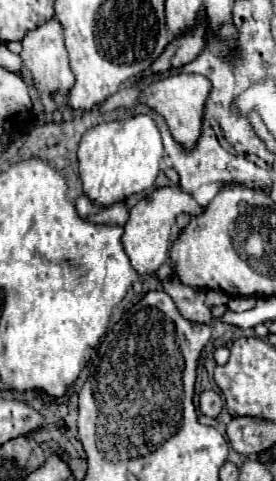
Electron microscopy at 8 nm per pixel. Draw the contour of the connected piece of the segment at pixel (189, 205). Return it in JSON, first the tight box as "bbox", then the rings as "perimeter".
{"bbox":[122,187,204,275],"perimeter":[[[178,187],[156,189],[146,199],[138,201],[130,209],[130,217],[128,217],[126,225],[124,225],[124,235],[122,235],[124,251],[126,251],[132,267],[136,269],[136,273],[138,275],[156,273],[166,261],[166,253],[168,253],[168,247],[170,247],[170,239],[172,239],[172,225],[174,225],[176,217],[180,213],[198,215],[200,211],[204,211],[204,207],[198,205],[188,193],[184,193]]]}

